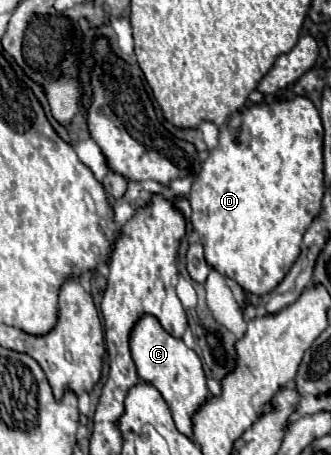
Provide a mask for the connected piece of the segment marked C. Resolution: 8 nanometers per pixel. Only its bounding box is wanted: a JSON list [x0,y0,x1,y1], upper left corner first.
[129,315,209,437]

